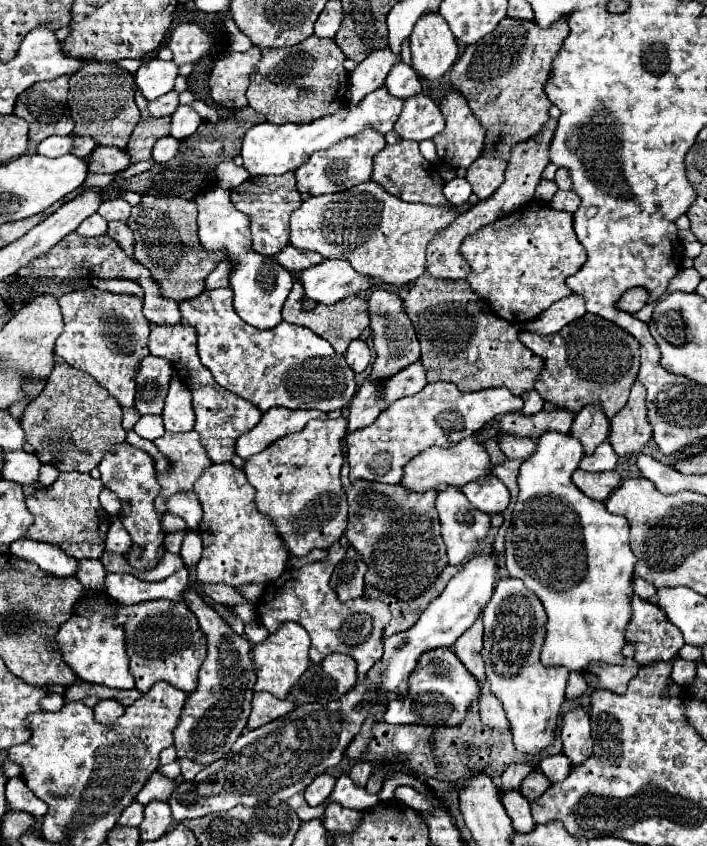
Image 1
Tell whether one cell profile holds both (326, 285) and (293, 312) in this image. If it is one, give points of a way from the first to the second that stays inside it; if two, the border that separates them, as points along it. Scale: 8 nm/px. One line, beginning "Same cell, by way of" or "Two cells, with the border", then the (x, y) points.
Two cells, with the border (297, 279), (303, 284), (303, 289), (307, 297)

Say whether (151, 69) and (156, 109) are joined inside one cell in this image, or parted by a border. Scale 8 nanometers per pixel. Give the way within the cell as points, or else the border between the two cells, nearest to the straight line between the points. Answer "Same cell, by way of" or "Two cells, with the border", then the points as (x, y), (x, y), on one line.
Two cells, with the border (149, 101), (157, 100), (160, 96), (164, 96), (164, 94), (167, 94), (168, 92), (171, 92), (174, 89)

